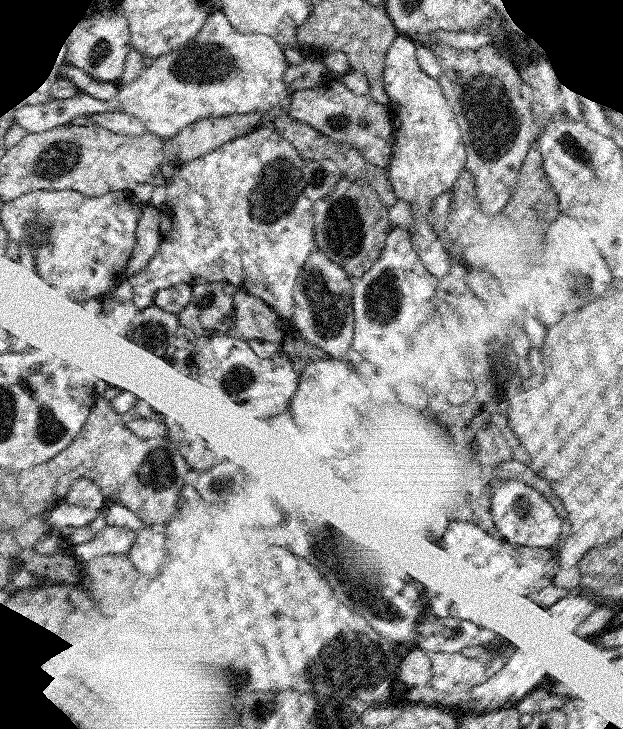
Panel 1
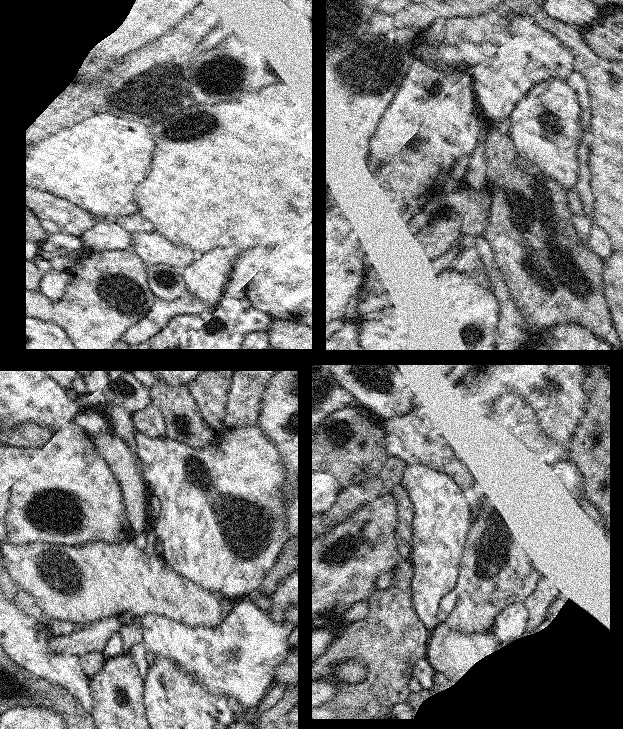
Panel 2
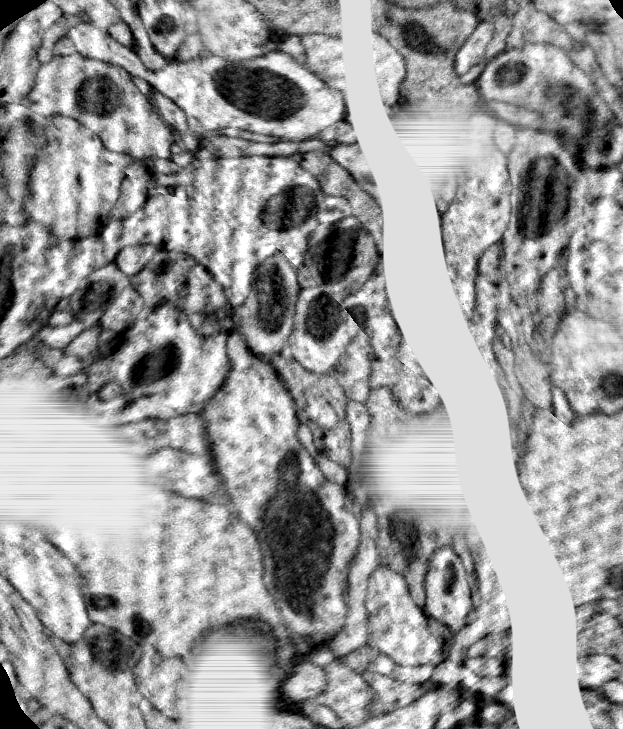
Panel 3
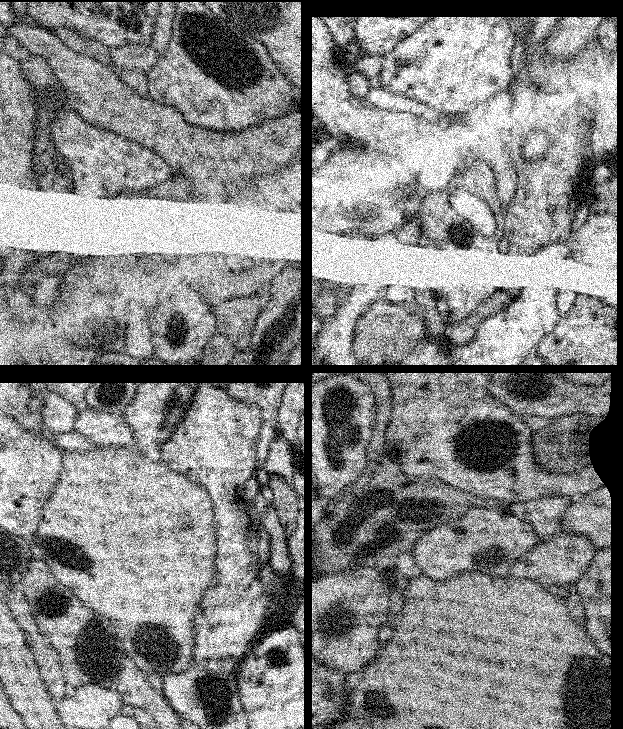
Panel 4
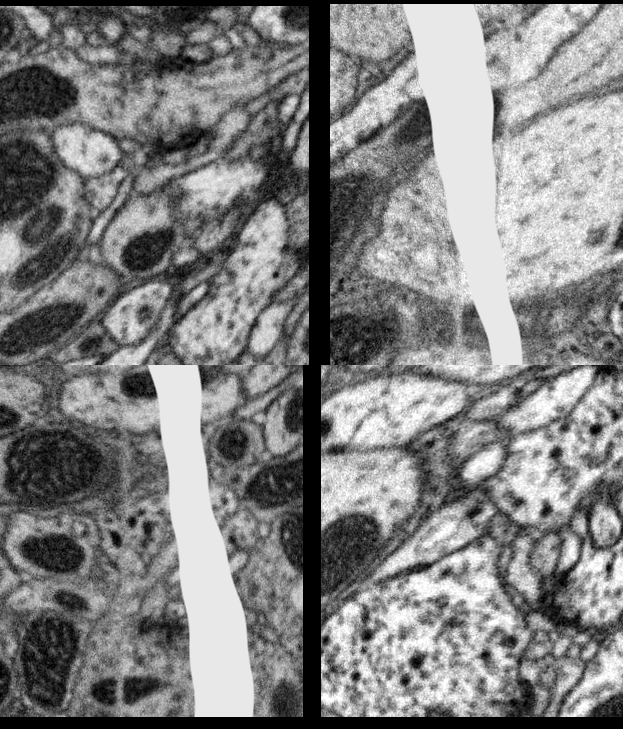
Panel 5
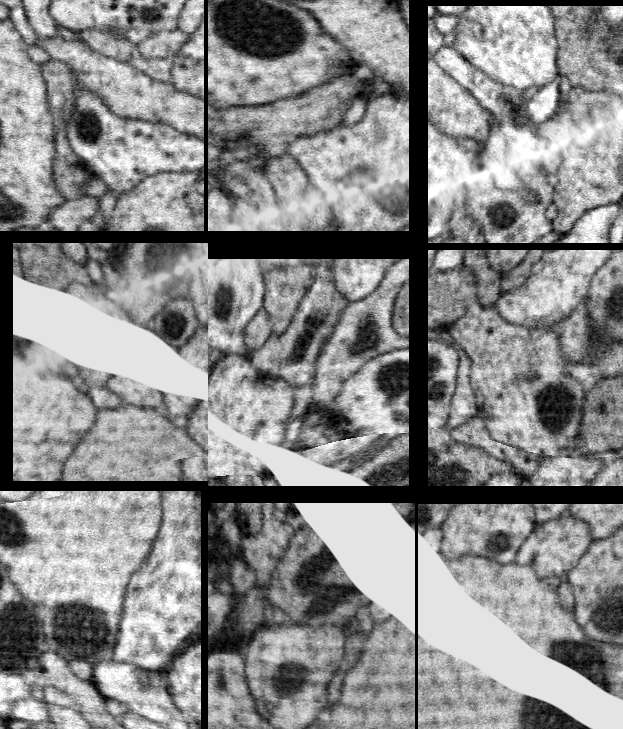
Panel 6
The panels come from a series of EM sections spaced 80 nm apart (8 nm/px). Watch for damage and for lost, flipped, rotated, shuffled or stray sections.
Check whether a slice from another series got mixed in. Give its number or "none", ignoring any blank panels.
5

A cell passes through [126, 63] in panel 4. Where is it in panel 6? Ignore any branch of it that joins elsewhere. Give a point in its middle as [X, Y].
[163, 45]

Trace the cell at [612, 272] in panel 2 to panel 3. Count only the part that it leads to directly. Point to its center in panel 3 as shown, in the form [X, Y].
[594, 365]

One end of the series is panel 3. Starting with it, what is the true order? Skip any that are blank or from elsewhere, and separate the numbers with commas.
3, 1, 2, 6, 4

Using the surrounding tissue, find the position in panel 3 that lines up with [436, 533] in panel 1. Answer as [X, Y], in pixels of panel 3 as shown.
[366, 570]

